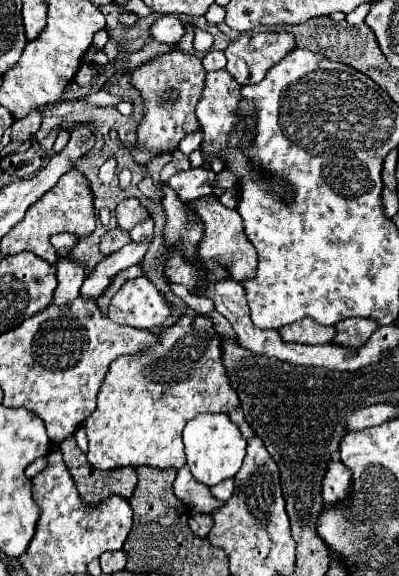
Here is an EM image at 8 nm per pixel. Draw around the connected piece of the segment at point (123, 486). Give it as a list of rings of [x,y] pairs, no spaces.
[[[73,435],[69,439],[63,439],[59,447],[65,465],[75,479],[77,491],[87,503],[101,503],[109,495],[131,497],[137,485],[137,475],[133,467],[119,467],[115,471],[95,469],[87,461],[87,455],[77,447]]]

